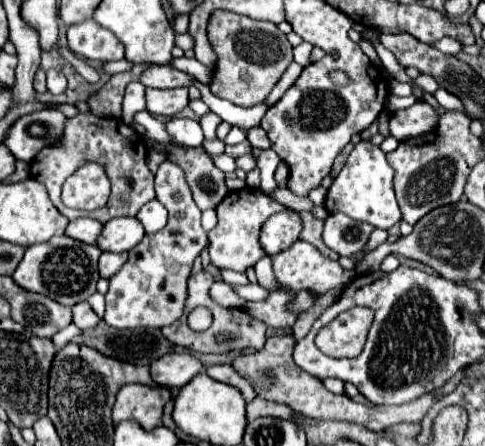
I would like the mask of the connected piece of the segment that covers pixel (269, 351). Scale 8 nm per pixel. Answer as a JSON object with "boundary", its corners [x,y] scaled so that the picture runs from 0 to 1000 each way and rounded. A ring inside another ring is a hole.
{"boundary":[[[600,749],[588,753],[559,753],[551,758],[546,776],[534,789],[522,794],[497,794],[485,803],[480,821],[485,830],[493,830],[493,839],[501,839],[501,848],[509,848],[522,865],[526,879],[551,897],[567,897],[579,906],[600,910],[608,924],[637,933],[637,937],[654,937],[654,942],[691,942],[691,946],[732,946],[732,951],[748,951],[761,964],[794,964],[810,951],[823,946],[868,946],[872,928],[880,928],[880,919],[901,901],[901,892],[893,883],[872,883],[868,892],[860,892],[856,901],[839,901],[827,910],[753,910],[753,906],[736,906],[724,892],[715,892],[711,883],[687,883],[678,879],[666,857],[641,839],[633,839],[629,830],[621,830],[608,812],[604,812],[604,776],[608,762]]]}

